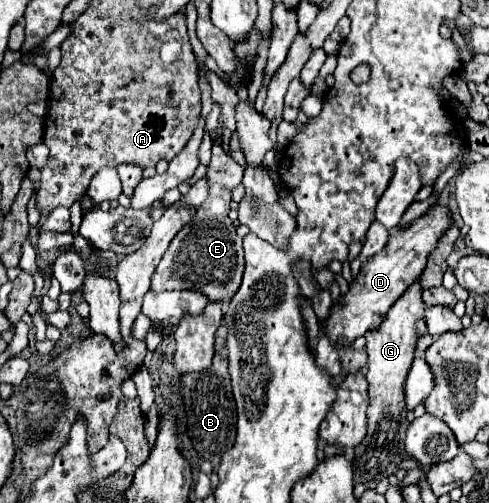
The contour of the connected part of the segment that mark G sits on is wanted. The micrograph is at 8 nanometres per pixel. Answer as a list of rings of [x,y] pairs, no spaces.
[[[413,283],[389,309],[385,321],[379,329],[365,335],[367,339],[367,381],[369,381],[369,407],[367,407],[367,435],[361,445],[355,447],[353,457],[353,473],[355,483],[363,483],[365,487],[375,487],[381,479],[395,473],[401,465],[405,449],[403,449],[403,433],[407,431],[409,421],[405,419],[407,411],[403,409],[403,377],[407,377],[407,369],[411,367],[411,359],[415,355],[415,323],[423,319],[425,303],[421,299],[419,283]]]

